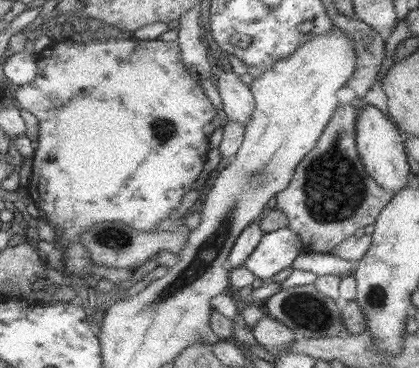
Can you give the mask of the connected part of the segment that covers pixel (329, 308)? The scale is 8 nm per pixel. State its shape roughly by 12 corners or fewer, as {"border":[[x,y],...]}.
{"border":[[316,283],[286,285],[263,305],[299,335],[349,332],[344,303]]}

